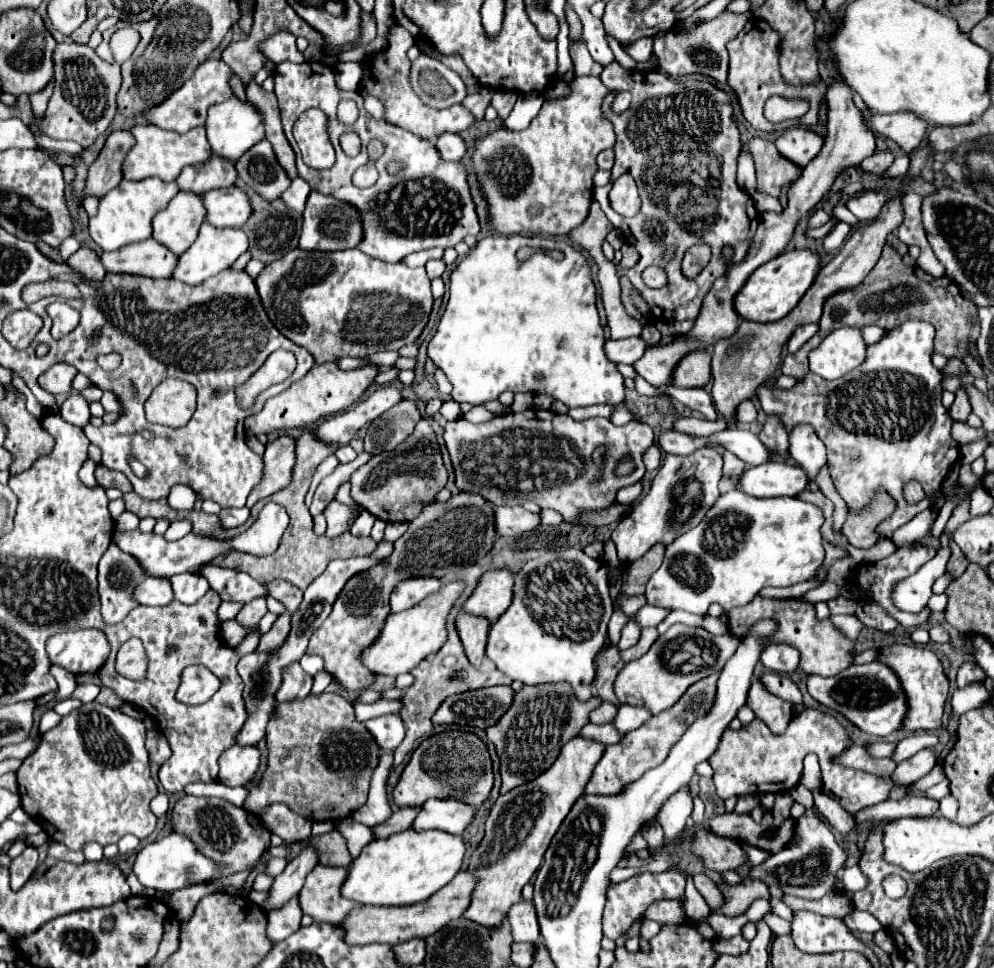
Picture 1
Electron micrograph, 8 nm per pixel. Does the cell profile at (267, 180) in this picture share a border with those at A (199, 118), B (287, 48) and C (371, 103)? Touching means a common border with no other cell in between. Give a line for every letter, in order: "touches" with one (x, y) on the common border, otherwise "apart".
A: apart
B: apart
C: apart

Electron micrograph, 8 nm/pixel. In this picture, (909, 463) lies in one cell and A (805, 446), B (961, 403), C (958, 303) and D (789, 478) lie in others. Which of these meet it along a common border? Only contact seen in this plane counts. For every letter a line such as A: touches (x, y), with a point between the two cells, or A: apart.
A: touches (818, 438)
B: touches (950, 415)
C: touches (918, 320)
D: apart

